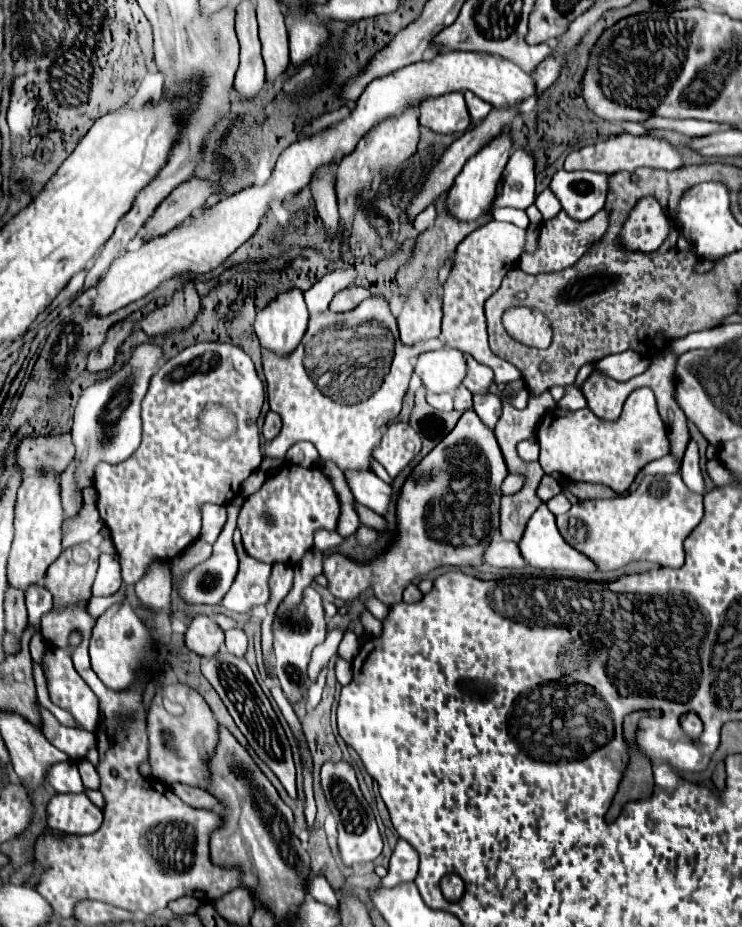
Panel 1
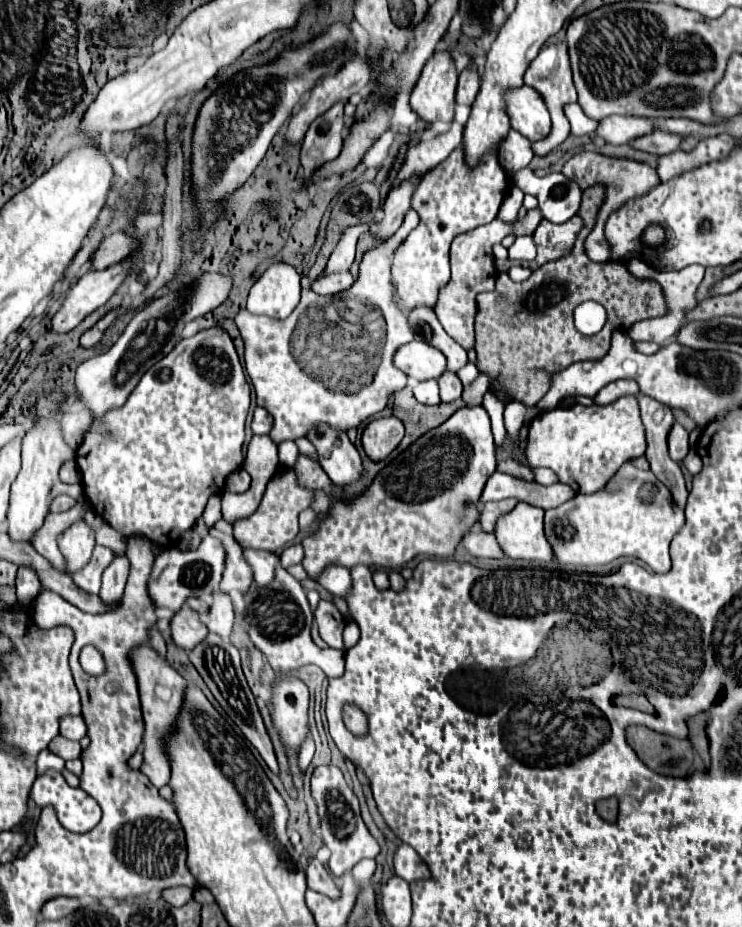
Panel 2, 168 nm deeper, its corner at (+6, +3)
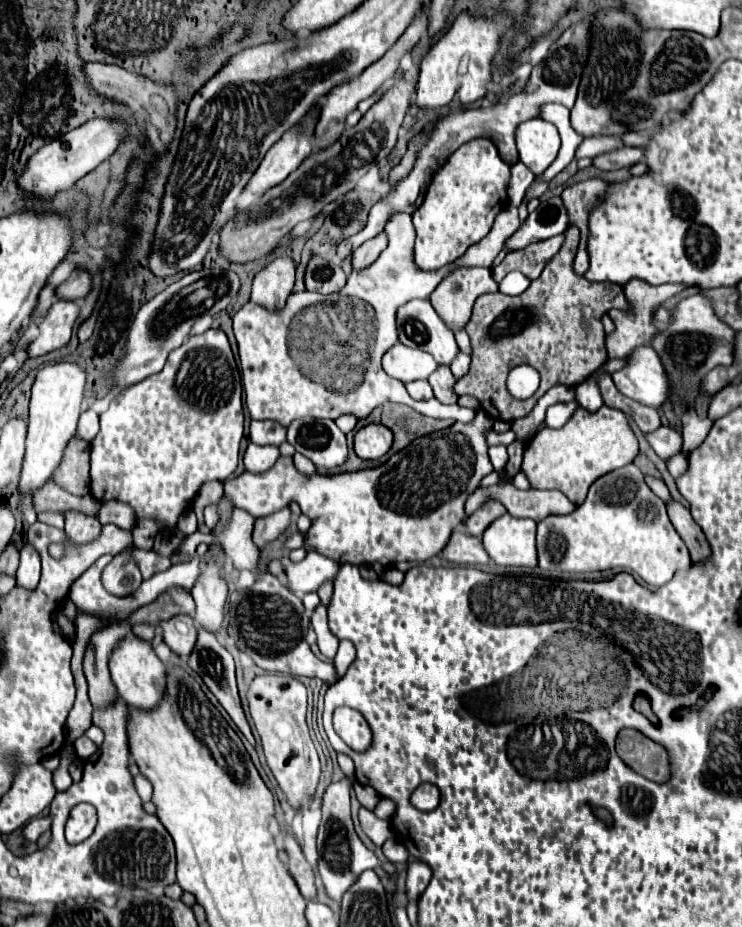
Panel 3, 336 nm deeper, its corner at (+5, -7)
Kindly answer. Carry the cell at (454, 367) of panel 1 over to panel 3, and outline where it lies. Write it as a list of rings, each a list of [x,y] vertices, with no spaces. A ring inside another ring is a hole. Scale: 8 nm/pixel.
[[[395,344],[383,354],[383,370],[401,382],[425,380],[437,368],[437,362],[423,350],[413,350],[403,344]]]

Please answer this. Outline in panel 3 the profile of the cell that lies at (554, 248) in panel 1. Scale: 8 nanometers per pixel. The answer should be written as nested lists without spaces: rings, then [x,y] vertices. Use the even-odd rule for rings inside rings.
[[[555,236],[551,240],[541,240],[539,244],[531,244],[523,250],[507,252],[503,262],[493,270],[493,278],[501,282],[505,274],[509,274],[511,270],[519,270],[529,280],[535,280],[543,272],[545,264],[559,252],[561,244],[563,244],[563,236]]]

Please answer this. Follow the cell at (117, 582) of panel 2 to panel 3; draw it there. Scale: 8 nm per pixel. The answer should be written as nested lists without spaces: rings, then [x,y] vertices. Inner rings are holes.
[[[127,546],[119,554],[115,554],[103,570],[103,586],[115,596],[129,596],[143,582],[141,572],[131,556],[131,550],[133,546]]]

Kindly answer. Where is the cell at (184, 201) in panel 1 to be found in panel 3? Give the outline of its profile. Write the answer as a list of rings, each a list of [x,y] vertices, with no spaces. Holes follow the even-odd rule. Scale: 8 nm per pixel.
[[[75,268],[71,276],[55,288],[55,294],[59,300],[79,300],[79,298],[85,298],[89,290],[91,290],[89,274],[81,268]]]

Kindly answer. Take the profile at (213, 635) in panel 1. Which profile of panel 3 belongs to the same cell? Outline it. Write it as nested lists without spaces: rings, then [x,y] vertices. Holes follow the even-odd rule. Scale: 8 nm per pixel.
[[[175,616],[169,620],[159,622],[163,628],[163,642],[181,658],[187,658],[191,654],[191,648],[195,646],[197,628],[191,616]]]

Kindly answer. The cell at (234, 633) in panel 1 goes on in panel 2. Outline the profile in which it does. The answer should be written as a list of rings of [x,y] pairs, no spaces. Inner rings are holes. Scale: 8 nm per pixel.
[[[222,592],[214,594],[214,604],[208,616],[204,616],[204,624],[208,626],[210,632],[222,638],[230,638],[232,626],[234,626],[234,608],[228,594],[222,594]]]

